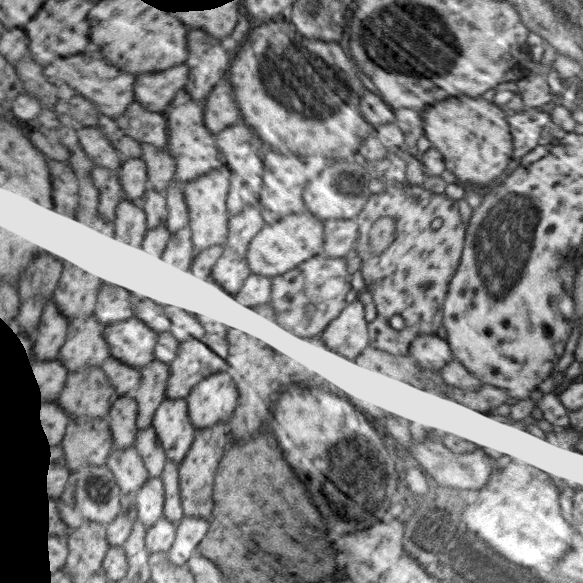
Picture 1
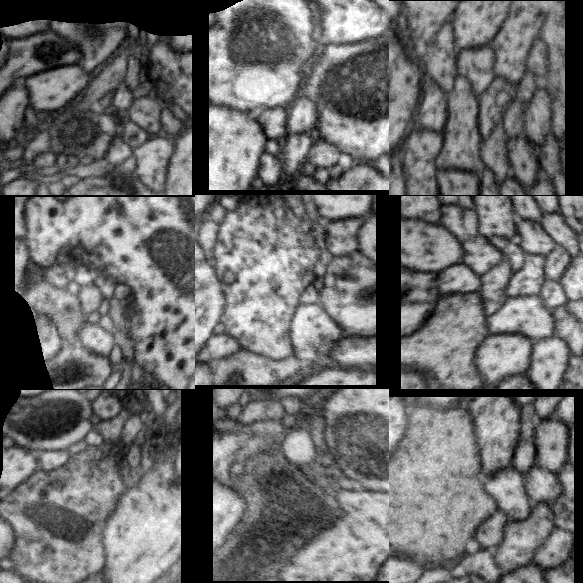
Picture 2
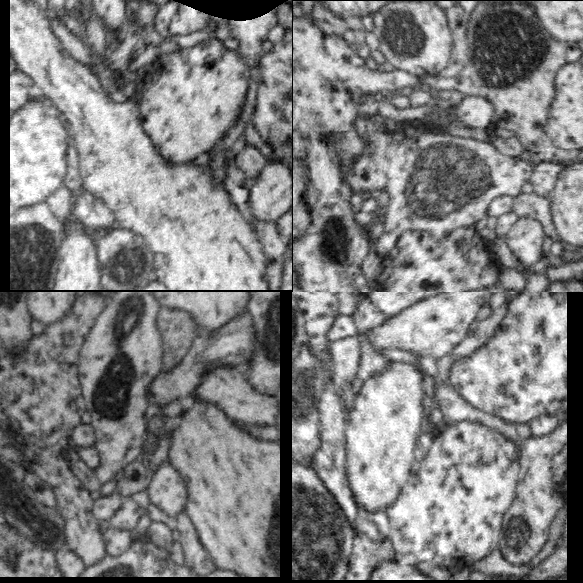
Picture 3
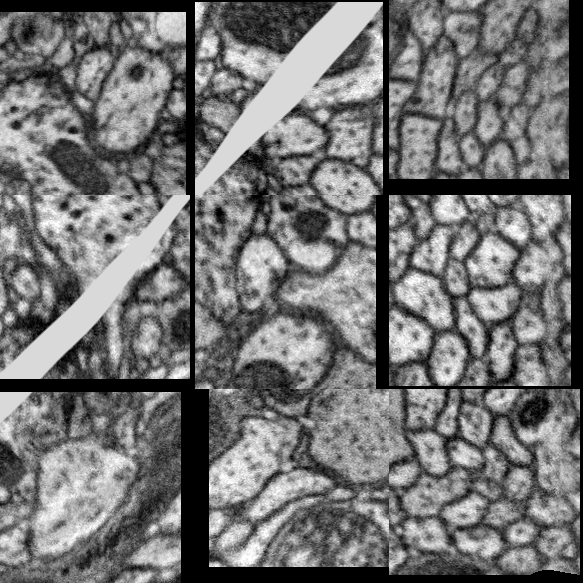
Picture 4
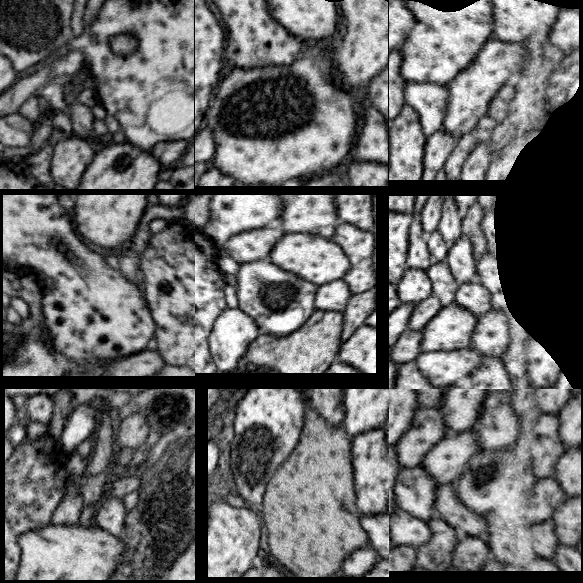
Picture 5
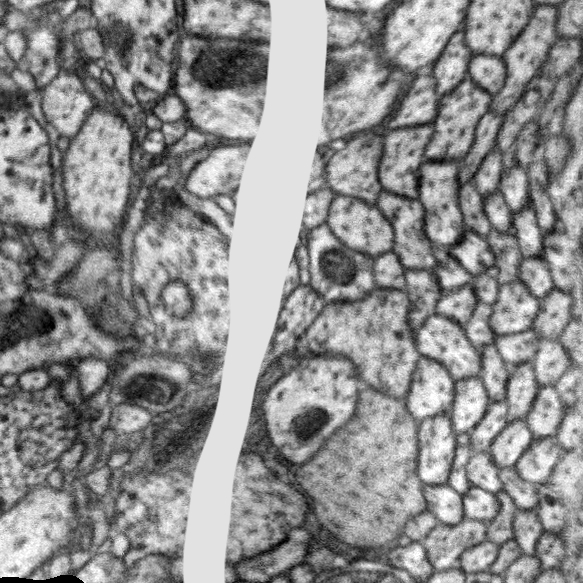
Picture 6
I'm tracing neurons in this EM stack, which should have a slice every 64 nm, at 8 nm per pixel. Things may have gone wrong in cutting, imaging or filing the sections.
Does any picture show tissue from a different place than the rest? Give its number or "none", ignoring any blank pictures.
3

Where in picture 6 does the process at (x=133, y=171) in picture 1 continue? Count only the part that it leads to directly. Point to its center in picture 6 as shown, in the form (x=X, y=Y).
(x=513, y=180)

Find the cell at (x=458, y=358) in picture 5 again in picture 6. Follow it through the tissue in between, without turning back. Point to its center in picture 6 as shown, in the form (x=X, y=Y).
(x=514, y=350)

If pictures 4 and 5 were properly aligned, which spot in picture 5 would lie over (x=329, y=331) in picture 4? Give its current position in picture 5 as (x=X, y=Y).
(x=304, y=394)

